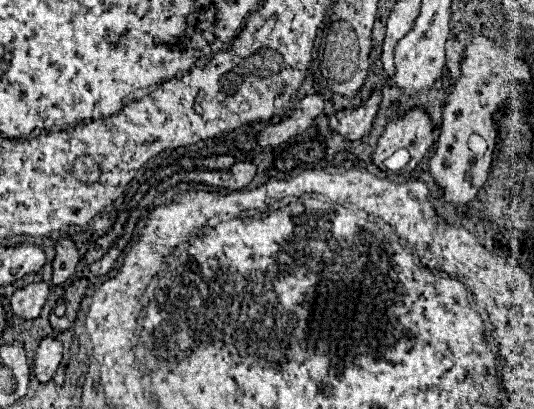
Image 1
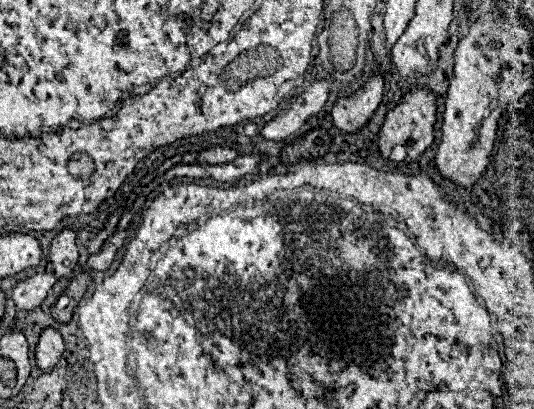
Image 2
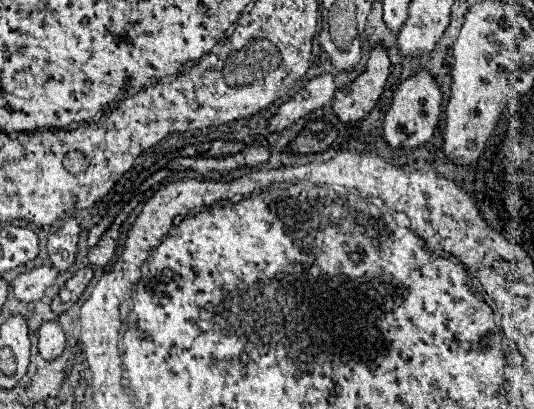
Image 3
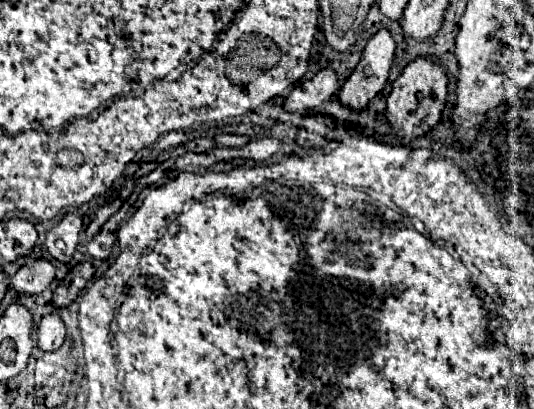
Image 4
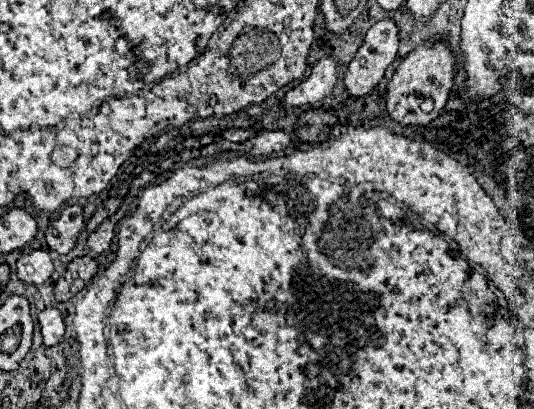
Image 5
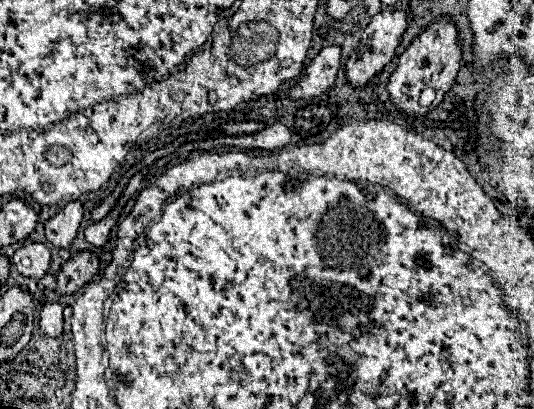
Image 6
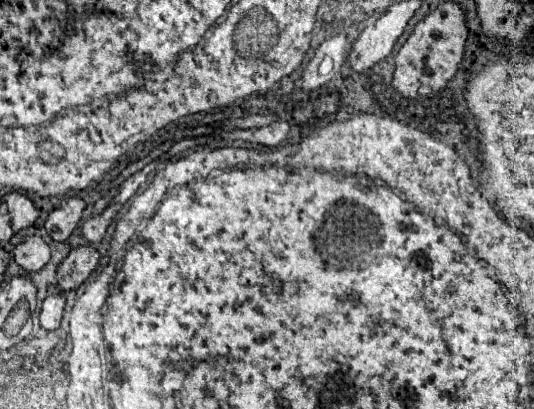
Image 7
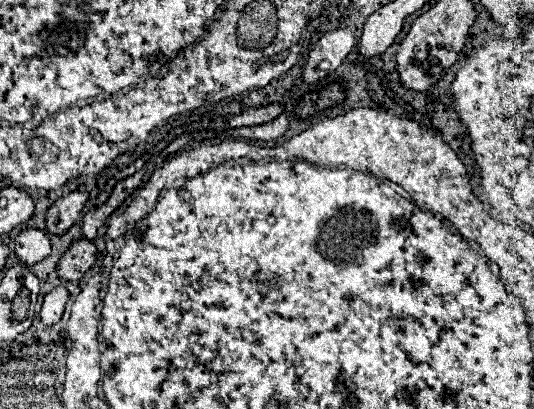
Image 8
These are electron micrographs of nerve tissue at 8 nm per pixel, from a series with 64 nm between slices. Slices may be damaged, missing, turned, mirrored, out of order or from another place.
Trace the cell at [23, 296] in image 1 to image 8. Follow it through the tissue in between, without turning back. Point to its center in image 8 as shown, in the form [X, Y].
[32, 247]

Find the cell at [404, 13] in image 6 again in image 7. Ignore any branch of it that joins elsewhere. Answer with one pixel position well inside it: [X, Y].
[377, 43]

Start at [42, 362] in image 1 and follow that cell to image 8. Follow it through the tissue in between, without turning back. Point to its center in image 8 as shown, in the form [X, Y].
[52, 307]

